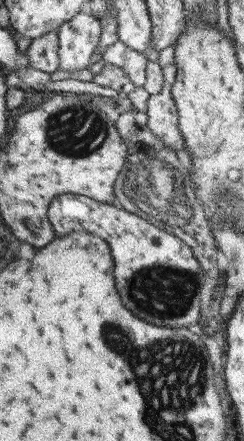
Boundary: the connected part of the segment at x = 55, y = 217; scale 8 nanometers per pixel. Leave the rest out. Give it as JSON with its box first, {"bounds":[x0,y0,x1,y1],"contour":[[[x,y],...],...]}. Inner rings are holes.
{"bounds":[48,193,205,329],"contour":[[[71,193],[52,198],[48,219],[57,237],[73,231],[87,231],[106,241],[113,257],[119,296],[137,318],[173,329],[201,321],[205,302],[202,268],[191,247],[177,236],[159,230],[159,222],[136,216],[123,207]]]}

